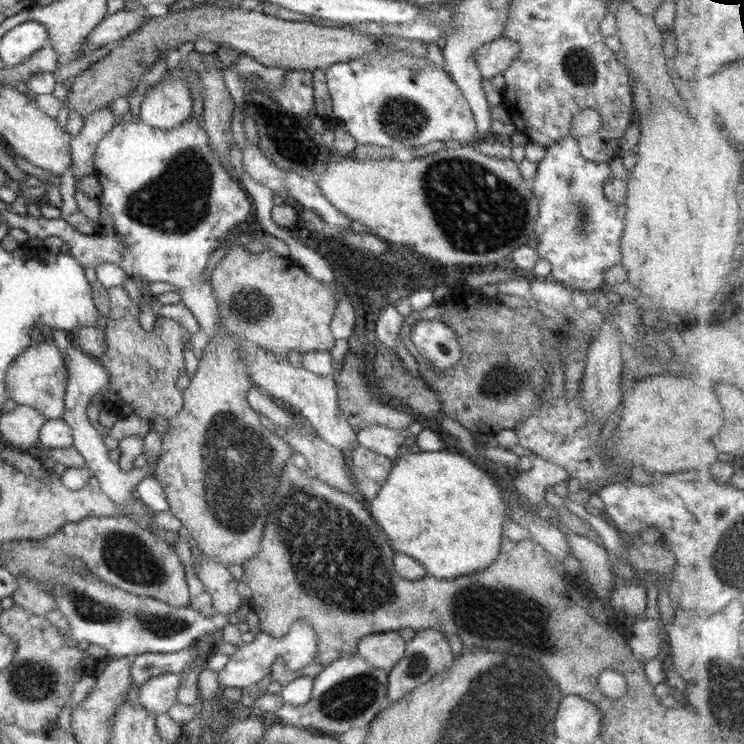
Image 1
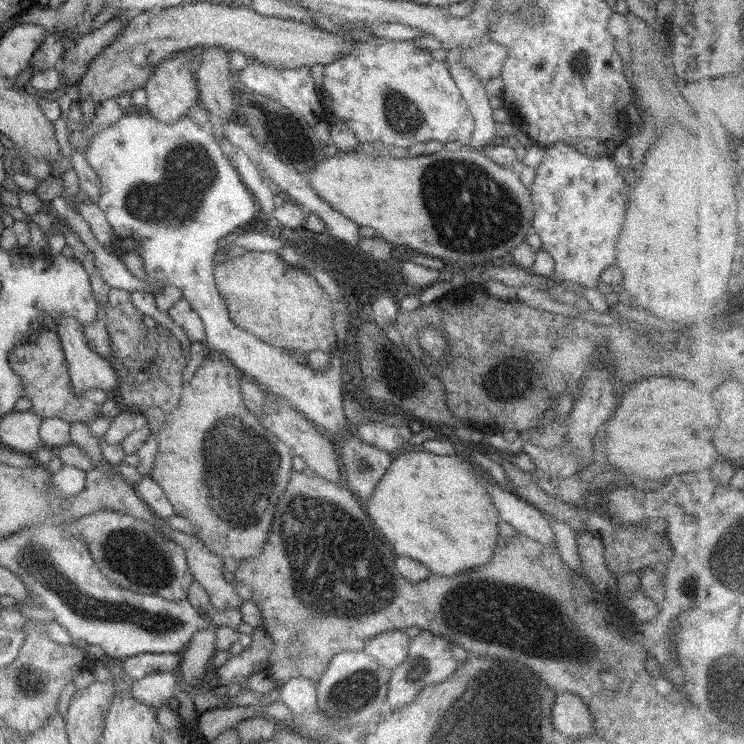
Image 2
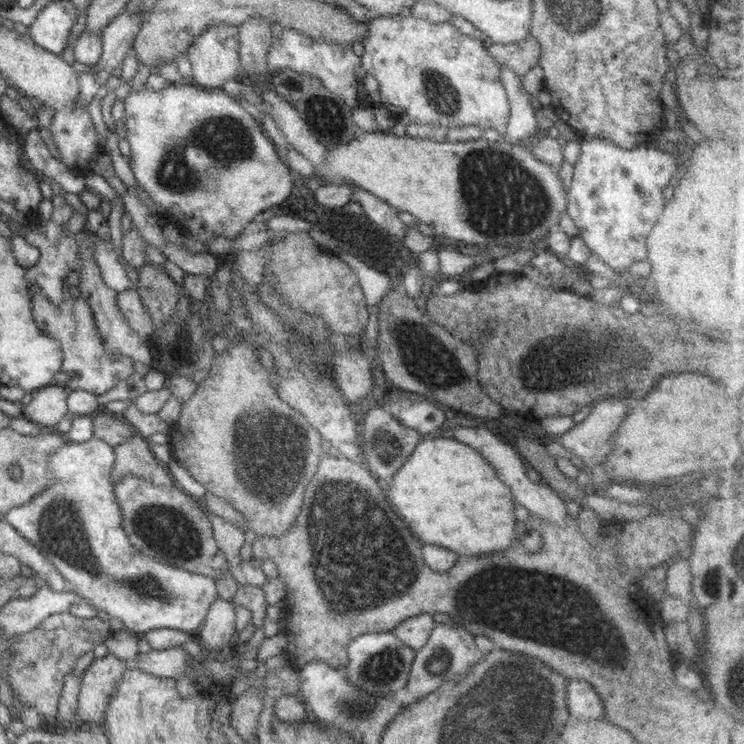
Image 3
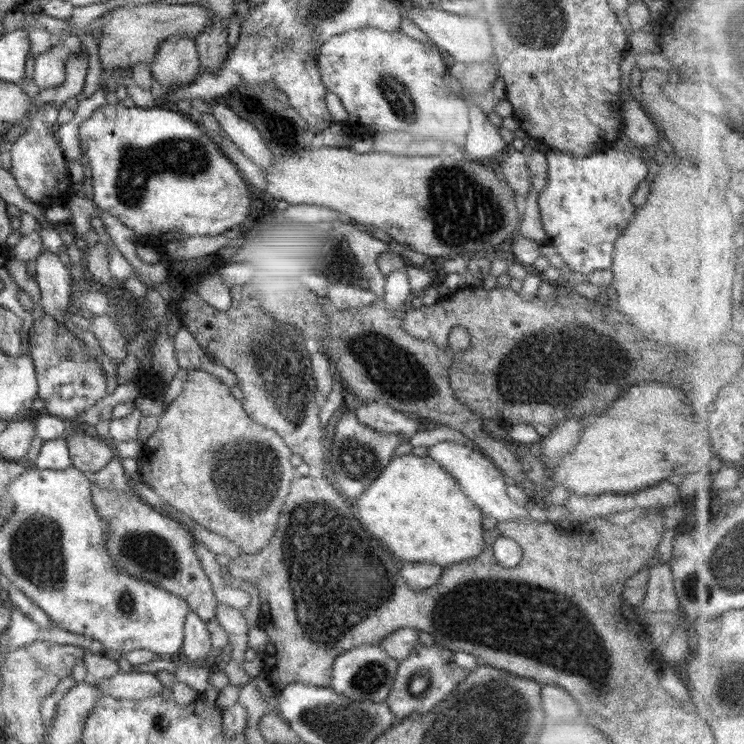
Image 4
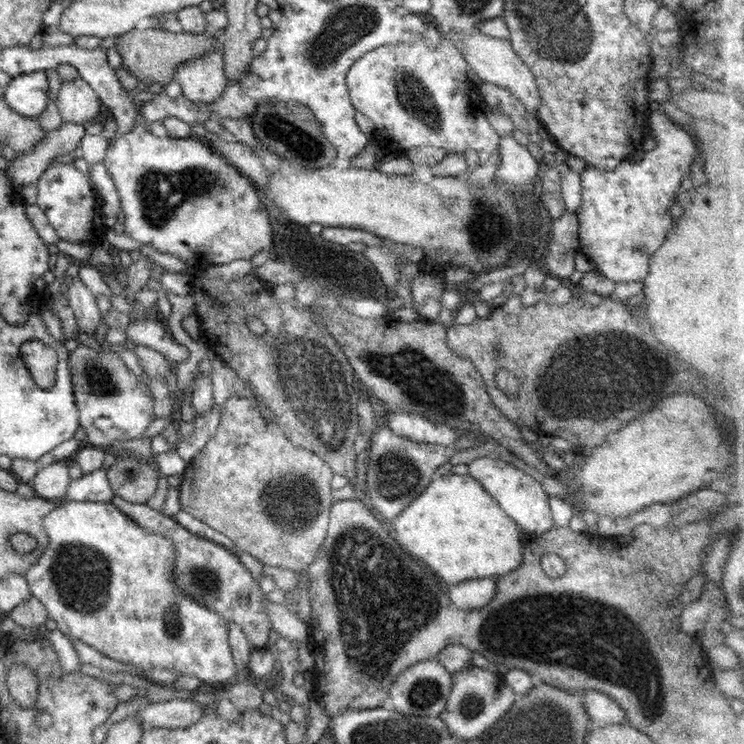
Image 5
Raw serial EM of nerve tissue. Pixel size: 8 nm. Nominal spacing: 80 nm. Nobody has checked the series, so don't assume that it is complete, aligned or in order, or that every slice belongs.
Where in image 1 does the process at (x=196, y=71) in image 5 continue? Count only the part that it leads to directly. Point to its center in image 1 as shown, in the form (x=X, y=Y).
(x=168, y=105)

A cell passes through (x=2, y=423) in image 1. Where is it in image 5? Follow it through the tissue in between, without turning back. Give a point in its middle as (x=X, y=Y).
(x=52, y=480)

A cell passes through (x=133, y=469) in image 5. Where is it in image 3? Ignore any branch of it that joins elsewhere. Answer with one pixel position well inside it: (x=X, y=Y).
(x=113, y=429)

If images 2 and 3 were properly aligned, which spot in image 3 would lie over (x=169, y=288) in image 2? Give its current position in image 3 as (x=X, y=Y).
(x=202, y=265)

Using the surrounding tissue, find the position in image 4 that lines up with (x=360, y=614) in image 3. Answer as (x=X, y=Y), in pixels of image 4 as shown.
(x=339, y=631)

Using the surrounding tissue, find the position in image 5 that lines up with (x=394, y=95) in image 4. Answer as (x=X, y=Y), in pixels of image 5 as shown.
(x=420, y=114)

